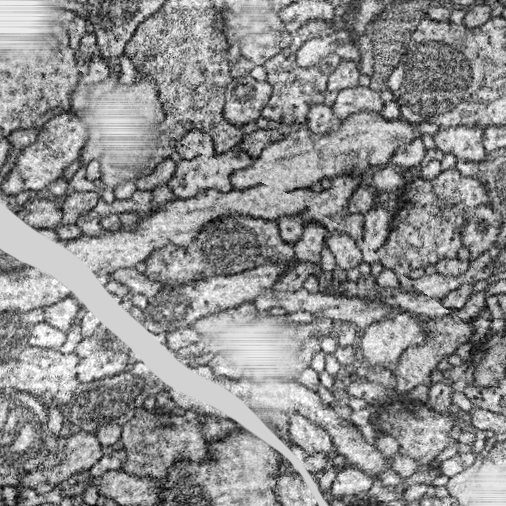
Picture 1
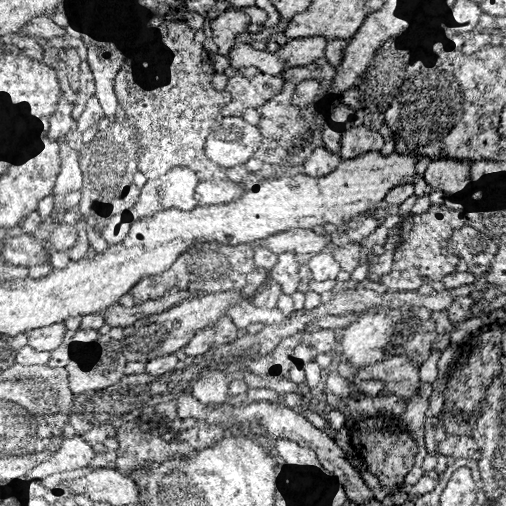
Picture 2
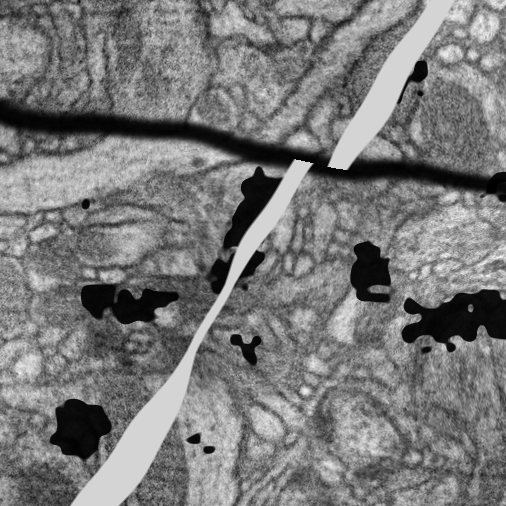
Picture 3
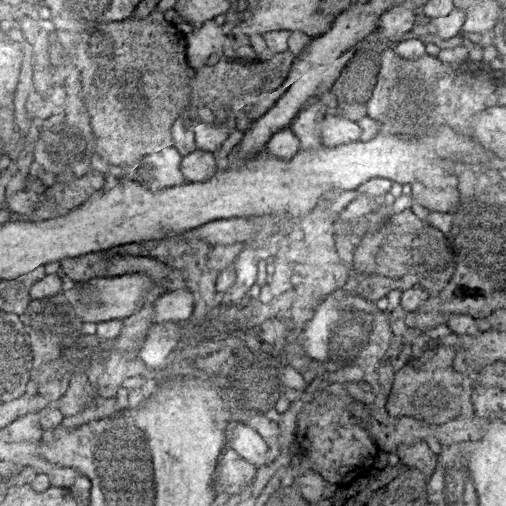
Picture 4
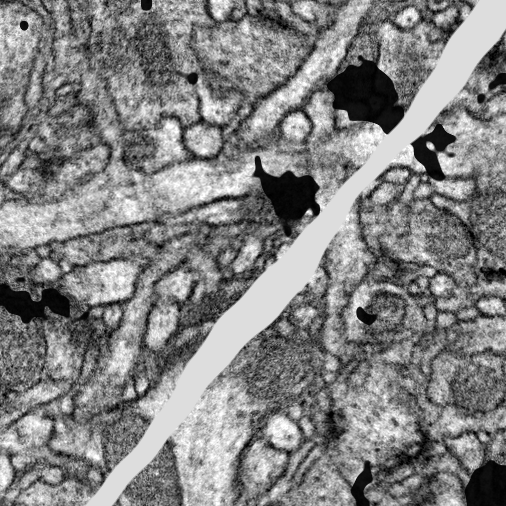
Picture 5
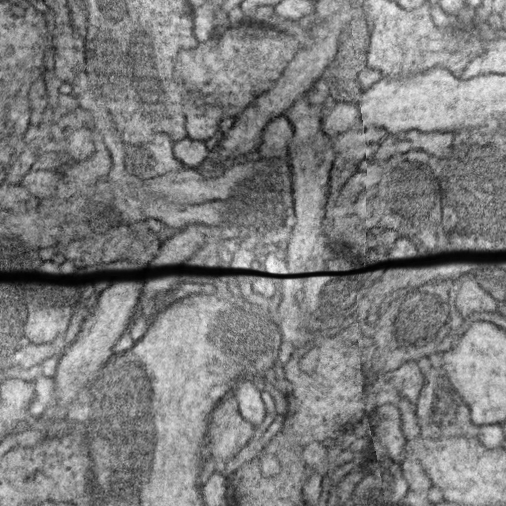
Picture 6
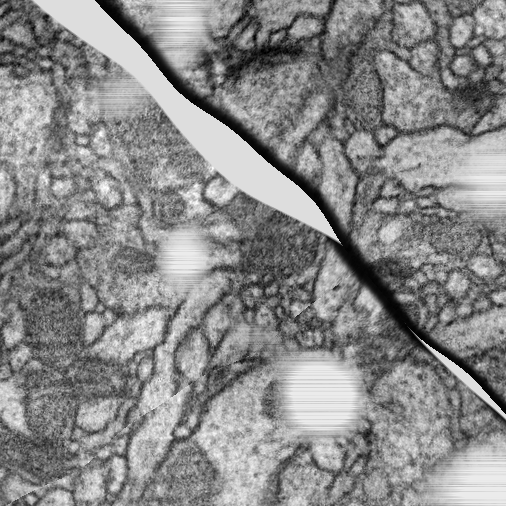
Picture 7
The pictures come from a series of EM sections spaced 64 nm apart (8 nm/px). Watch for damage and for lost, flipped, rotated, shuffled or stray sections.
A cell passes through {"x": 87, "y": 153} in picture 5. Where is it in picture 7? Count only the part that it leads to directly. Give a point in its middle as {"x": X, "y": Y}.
{"x": 131, "y": 275}

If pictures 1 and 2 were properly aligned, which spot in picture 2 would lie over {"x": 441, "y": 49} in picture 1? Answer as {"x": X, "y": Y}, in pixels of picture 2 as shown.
{"x": 438, "y": 76}

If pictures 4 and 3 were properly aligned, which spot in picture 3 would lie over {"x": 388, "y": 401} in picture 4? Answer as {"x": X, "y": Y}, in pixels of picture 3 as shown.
{"x": 413, "y": 384}

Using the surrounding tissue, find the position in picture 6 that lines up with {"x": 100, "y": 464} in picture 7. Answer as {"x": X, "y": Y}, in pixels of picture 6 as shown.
{"x": 23, "y": 385}

